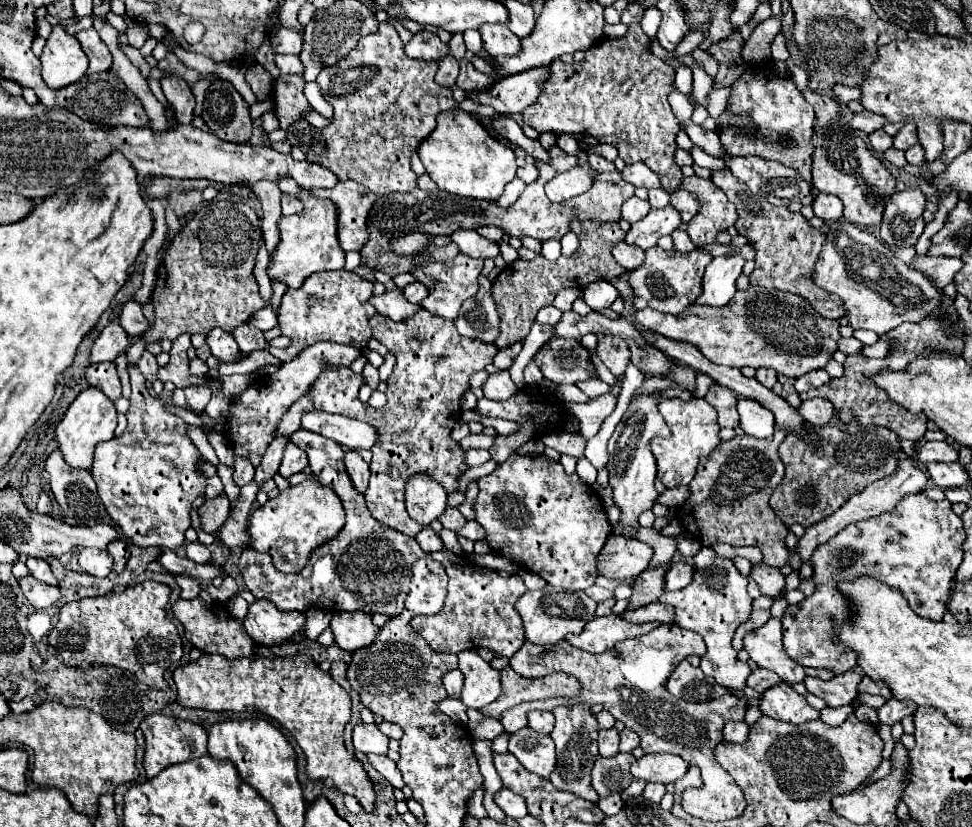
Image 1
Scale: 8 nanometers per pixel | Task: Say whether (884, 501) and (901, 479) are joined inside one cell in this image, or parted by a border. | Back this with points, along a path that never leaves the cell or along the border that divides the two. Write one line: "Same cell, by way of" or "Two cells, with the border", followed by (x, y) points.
Same cell, by way of (886, 497)

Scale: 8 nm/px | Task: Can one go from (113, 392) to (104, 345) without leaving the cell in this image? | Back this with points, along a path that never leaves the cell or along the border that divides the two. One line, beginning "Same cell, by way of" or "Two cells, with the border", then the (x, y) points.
Two cells, with the border (89, 365), (96, 365), (99, 363), (106, 362), (115, 362)

